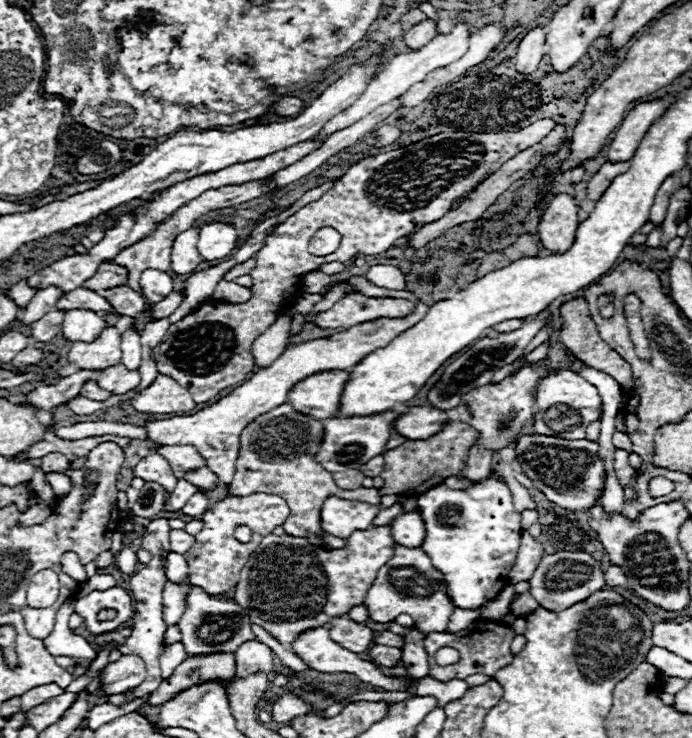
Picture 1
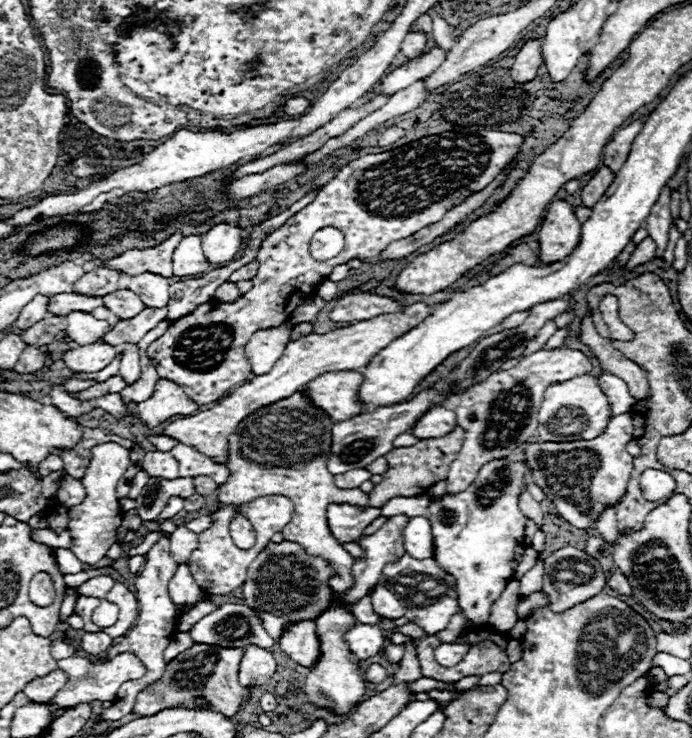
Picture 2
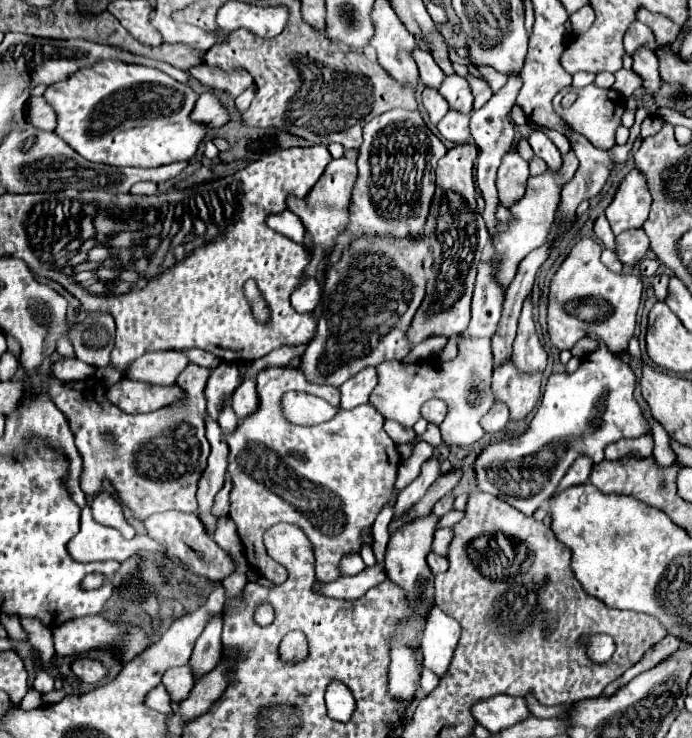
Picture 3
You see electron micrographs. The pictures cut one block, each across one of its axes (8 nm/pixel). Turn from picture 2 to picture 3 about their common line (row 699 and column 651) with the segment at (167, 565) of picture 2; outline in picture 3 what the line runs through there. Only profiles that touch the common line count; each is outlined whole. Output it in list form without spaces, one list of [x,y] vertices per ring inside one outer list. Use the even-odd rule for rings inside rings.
[[[648,116],[644,122],[642,122],[642,138],[648,138],[648,136],[654,136],[656,132],[660,132],[664,128],[664,120],[658,118],[658,116]]]

